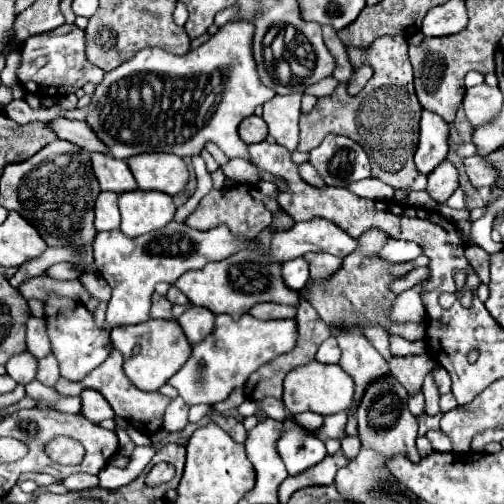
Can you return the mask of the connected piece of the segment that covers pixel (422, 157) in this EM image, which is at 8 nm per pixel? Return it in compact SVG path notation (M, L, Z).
M423 111L421 135L415 153L415 165L423 175L429 175L449 151L449 125L431 111Z

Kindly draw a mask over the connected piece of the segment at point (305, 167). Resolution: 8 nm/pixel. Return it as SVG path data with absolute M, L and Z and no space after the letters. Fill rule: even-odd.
M301 163L299 173L307 183L311 183L315 187L325 187L325 181L319 177L319 173L315 173L315 167L311 167L311 163Z

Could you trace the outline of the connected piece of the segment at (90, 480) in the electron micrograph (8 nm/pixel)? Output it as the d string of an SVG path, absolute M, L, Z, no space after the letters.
M75 473L75 475L69 475L63 485L69 489L69 491L83 491L83 489L89 489L89 487L97 487L99 479L97 475L89 475L89 473Z

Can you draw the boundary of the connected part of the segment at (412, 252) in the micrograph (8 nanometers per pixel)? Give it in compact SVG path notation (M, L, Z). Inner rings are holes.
M389 241L385 245L385 249L381 251L381 257L383 259L399 261L399 263L413 261L419 255L423 255L423 247L421 245L415 245L415 241Z

